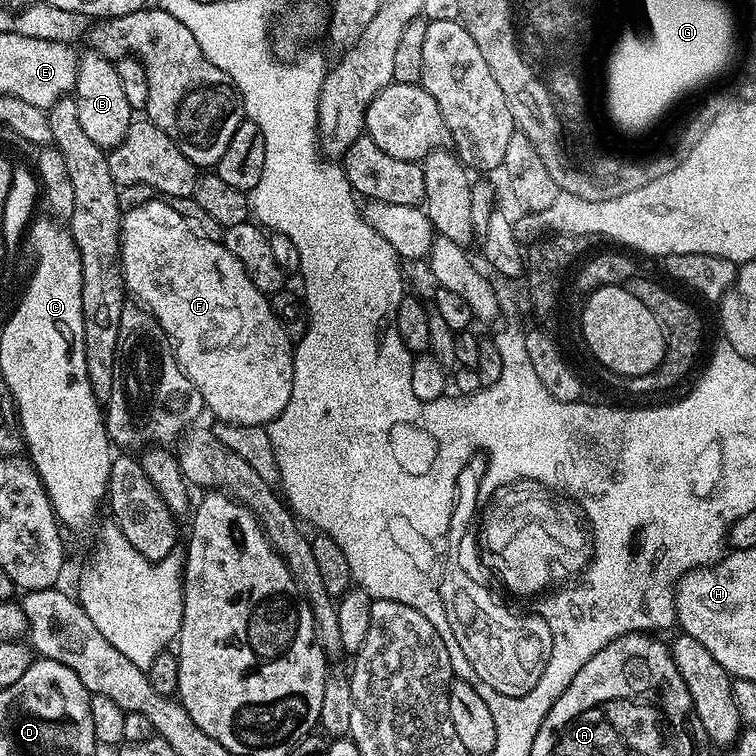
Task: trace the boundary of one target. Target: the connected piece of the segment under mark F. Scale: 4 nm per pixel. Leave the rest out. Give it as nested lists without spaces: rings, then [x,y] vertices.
[[[153,198],[136,204],[123,213],[120,221],[120,265],[127,295],[147,308],[152,313],[152,317],[162,326],[162,330],[168,335],[168,342],[172,345],[172,352],[181,370],[190,378],[190,382],[194,382],[198,394],[202,394],[205,409],[209,413],[212,411],[217,416],[215,418],[217,421],[225,424],[245,424],[247,428],[255,428],[271,424],[274,417],[284,411],[284,407],[290,402],[294,378],[293,341],[274,314],[271,299],[265,292],[258,290],[254,282],[250,282],[246,270],[242,270],[242,262],[238,262],[238,258],[234,258],[234,254],[230,254],[230,250],[226,250],[221,241],[211,240],[194,231],[186,222],[186,218],[182,218],[182,214],[178,214],[178,210],[174,210],[174,206],[167,199]]]

